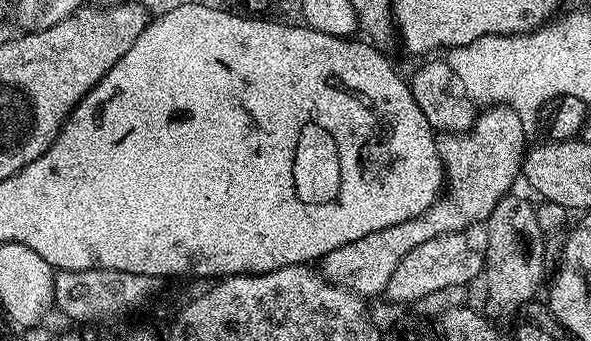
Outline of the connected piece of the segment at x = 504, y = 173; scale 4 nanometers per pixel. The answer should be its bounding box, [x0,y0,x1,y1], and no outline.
[321,105,528,300]

